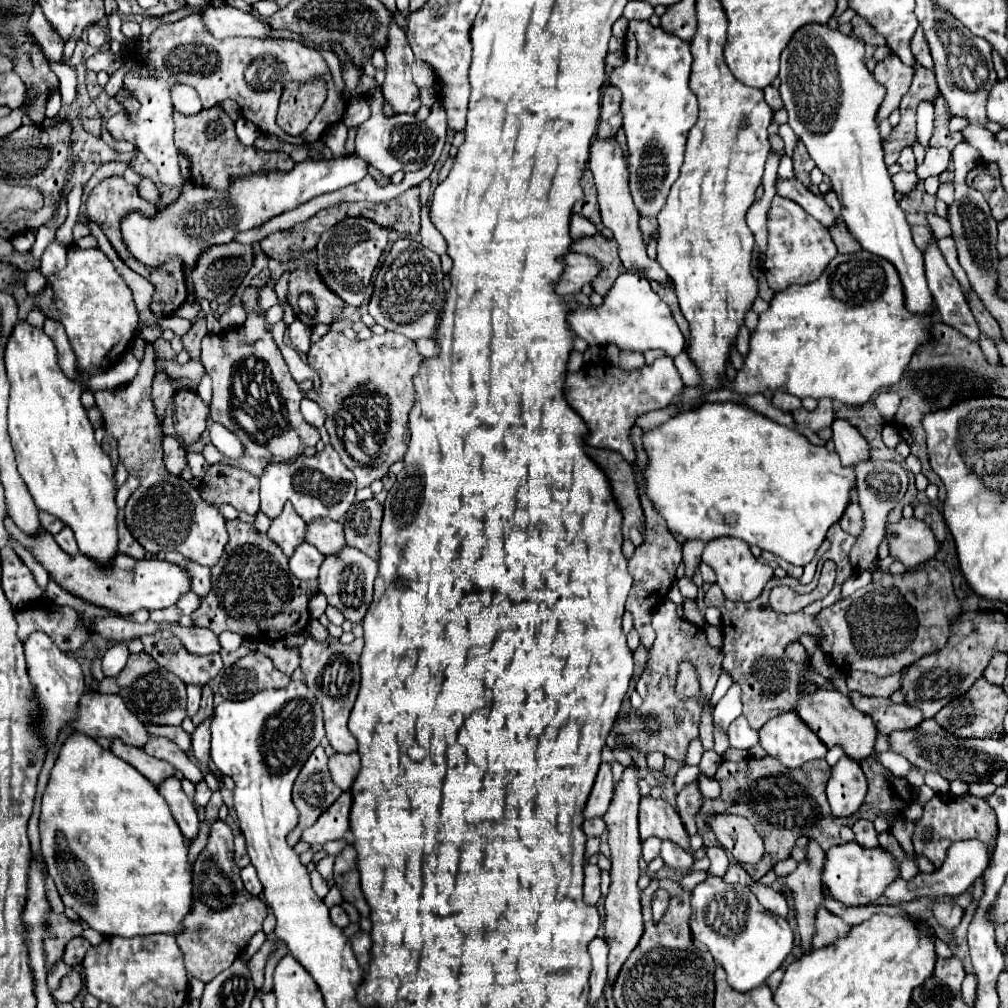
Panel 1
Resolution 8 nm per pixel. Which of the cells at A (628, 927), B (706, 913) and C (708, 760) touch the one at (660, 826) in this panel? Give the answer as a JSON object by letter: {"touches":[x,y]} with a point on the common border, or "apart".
{"A":{"touches":[637,819]},"B":"apart","C":"apart"}

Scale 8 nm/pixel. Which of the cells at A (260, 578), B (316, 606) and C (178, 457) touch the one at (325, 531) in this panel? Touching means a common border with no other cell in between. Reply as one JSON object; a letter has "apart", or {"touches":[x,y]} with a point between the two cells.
{"A":"apart","B":"apart","C":"apart"}

